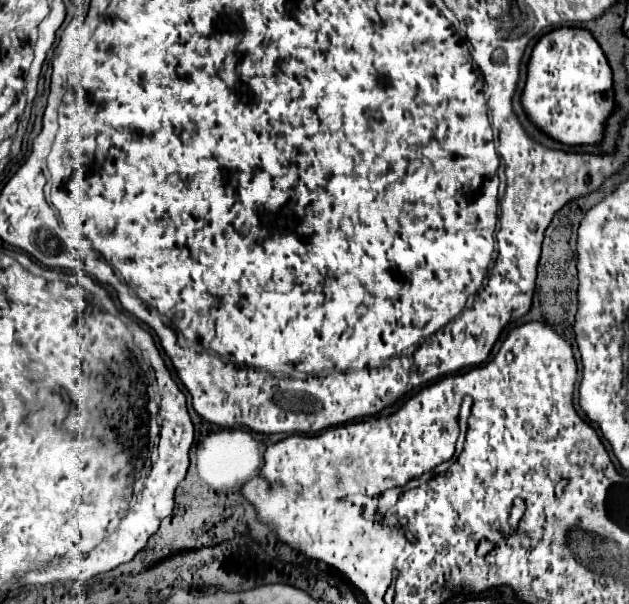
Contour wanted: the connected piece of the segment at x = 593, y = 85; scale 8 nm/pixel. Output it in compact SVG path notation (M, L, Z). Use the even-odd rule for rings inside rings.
M558 28L544 34L532 50L532 58L528 64L528 80L522 92L522 104L530 120L552 138L572 146L596 144L602 138L604 120L612 110L612 96L608 96L610 88L612 88L612 70L592 34L580 28Z

